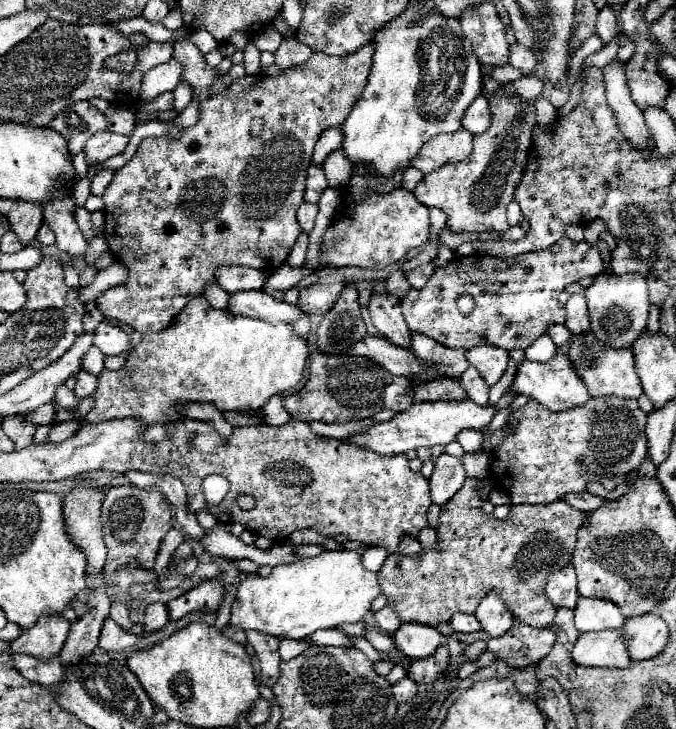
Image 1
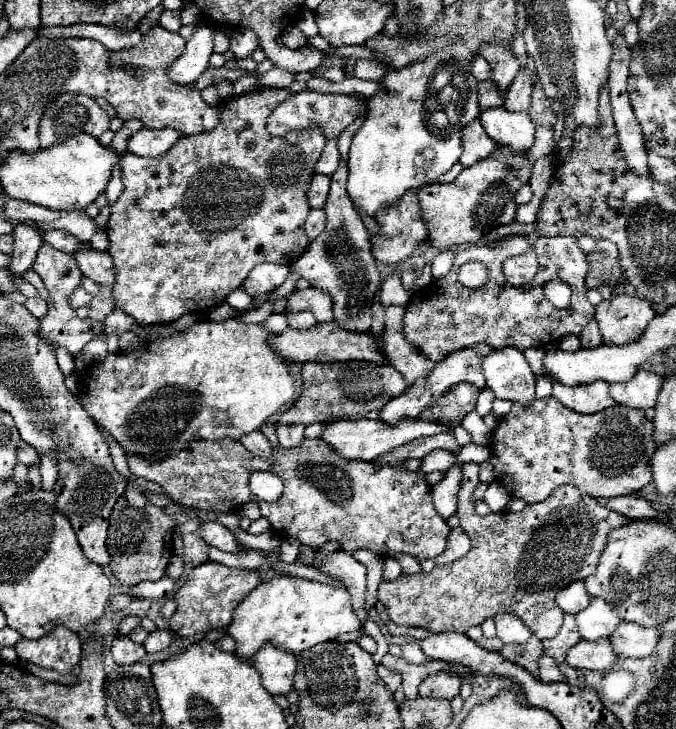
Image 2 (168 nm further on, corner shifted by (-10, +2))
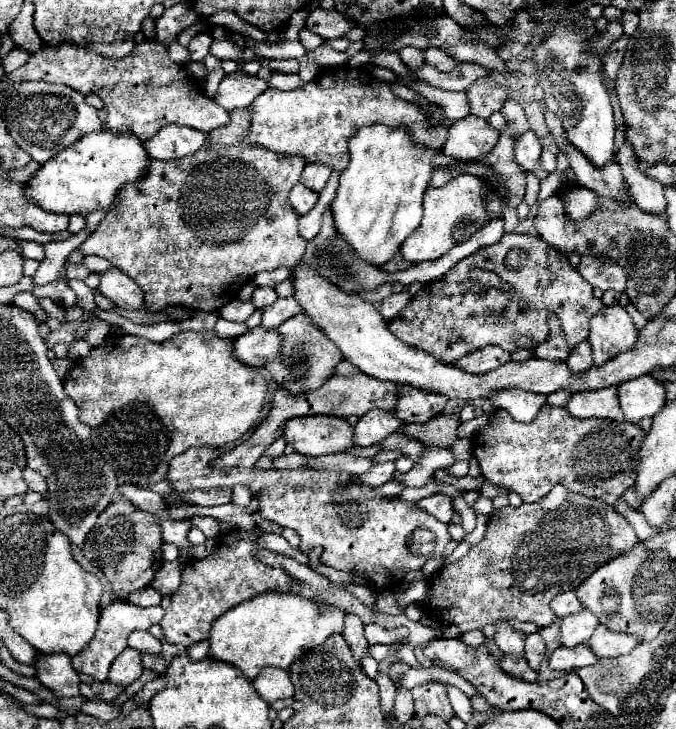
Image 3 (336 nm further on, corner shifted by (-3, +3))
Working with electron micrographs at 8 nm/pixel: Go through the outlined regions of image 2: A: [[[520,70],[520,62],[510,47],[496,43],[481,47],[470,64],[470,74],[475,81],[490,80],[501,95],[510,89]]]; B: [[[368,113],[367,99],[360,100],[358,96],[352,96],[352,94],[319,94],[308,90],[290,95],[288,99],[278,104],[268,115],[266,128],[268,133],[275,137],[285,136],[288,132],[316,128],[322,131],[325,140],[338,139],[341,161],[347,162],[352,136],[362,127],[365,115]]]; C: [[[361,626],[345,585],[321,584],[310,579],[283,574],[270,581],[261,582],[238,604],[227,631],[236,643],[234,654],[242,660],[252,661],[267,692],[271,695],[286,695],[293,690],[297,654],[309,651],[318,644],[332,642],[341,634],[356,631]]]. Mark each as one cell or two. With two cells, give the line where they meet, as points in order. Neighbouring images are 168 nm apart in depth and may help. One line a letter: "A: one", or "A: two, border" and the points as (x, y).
A: two, border (478, 55), (480, 54), (489, 66), (490, 79)
B: two, border (364, 115), (359, 115), (338, 138)
C: two, border (296, 655), (279, 649), (271, 643), (266, 643), (251, 660)

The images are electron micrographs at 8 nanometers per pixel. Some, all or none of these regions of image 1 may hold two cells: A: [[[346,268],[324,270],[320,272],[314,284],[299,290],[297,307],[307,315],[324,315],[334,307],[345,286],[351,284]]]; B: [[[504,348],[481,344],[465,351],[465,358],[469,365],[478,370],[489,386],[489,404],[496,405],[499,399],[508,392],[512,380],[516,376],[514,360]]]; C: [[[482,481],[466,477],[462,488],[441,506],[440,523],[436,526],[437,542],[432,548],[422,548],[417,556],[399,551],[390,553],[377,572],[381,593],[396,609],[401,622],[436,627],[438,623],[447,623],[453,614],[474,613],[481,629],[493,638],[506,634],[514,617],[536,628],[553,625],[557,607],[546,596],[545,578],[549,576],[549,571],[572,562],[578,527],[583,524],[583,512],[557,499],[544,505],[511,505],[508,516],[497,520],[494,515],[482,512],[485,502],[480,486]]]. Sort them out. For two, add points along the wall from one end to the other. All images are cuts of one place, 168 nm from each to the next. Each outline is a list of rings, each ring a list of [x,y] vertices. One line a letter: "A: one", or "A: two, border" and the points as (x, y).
A: one
B: two, border (509, 356), (506, 368), (500, 378), (489, 387)
C: two, border (474, 613), (475, 607), (481, 598), (490, 589), (493, 589), (515, 616)

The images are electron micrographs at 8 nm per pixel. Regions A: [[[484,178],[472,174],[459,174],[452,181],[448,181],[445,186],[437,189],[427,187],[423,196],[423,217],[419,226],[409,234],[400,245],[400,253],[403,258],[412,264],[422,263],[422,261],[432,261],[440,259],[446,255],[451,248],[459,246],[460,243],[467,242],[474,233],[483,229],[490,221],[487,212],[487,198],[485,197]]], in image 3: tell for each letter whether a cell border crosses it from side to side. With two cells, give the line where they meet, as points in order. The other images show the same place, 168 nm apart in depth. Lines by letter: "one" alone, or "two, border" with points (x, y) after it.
A: one

